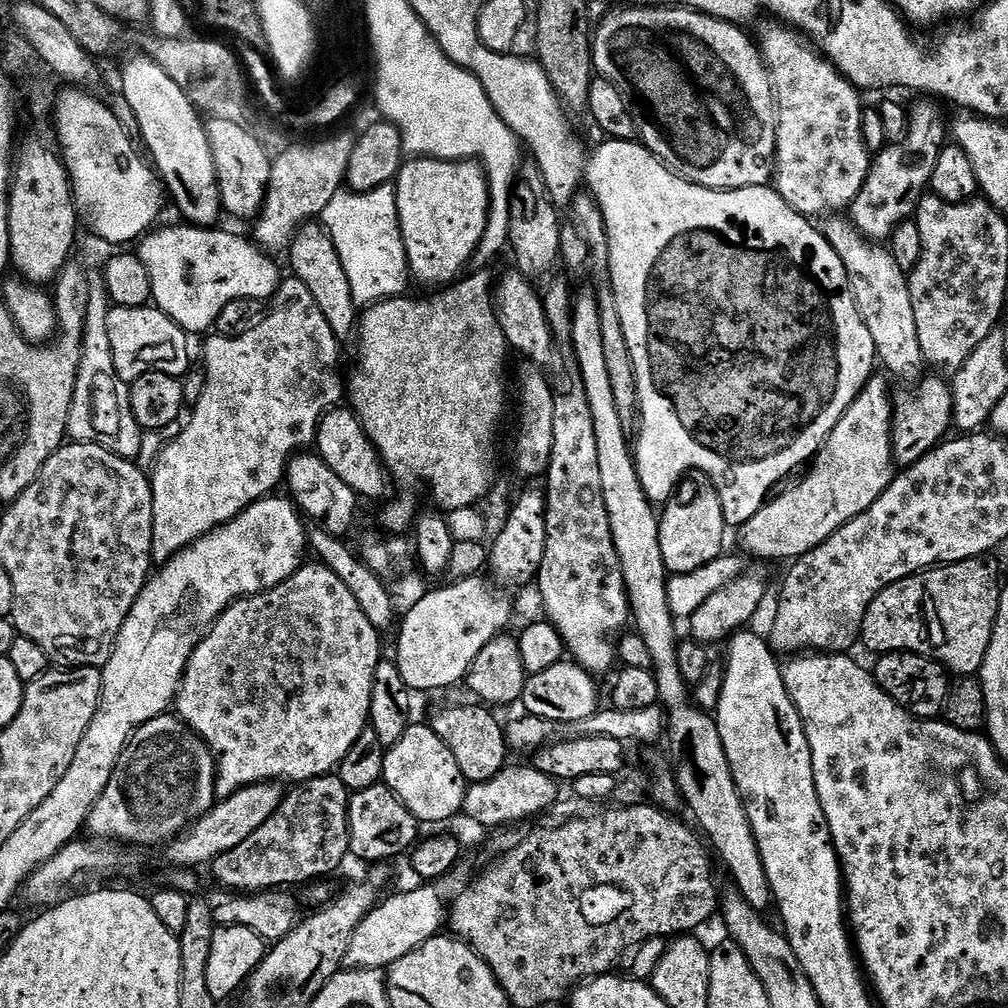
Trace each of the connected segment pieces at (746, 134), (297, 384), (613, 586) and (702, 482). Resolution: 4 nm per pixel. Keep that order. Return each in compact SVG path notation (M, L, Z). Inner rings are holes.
M624 8L621 12L612 12L600 24L600 29L594 32L594 44L597 49L609 48L616 55L616 64L628 75L630 83L636 87L636 92L648 103L650 111L656 115L656 120L668 131L668 140L672 148L693 168L690 179L693 184L703 188L719 188L721 190L735 190L738 188L759 188L767 185L774 176L776 163L776 129L766 121L773 119L776 110L776 98L772 86L772 77L768 75L768 65L760 55L759 47L744 33L743 27L730 24L726 20L716 20L704 12L697 12L690 8Z
M281 279L270 307L272 313L241 336L207 337L202 359L205 390L191 409L188 425L160 449L156 466L150 472L154 502L152 558L157 565L167 564L196 540L229 524L252 504L273 495L276 487L285 483L293 456L317 443L320 420L325 413L335 409L343 396L345 399L345 377L343 380L336 373L340 368L342 344L334 330L330 330L330 322L326 322L322 310L318 310L314 294L306 290L306 282Z
M574 382L561 392L559 389L555 397L554 450L546 473L546 546L538 575L540 600L548 615L545 616L547 623L553 624L558 635L564 639L567 655L589 674L611 673L612 663L616 664L618 660L617 640L625 631L624 623L629 623L630 609L614 538L610 534L606 502L602 498L602 473L598 471L598 438L594 438L594 417L590 414L590 402L582 383Z
M692 472L676 485L667 504L659 513L660 545L664 567L669 573L681 576L690 574L706 562L714 562L724 551L724 507L718 490L713 486L710 477L702 472Z

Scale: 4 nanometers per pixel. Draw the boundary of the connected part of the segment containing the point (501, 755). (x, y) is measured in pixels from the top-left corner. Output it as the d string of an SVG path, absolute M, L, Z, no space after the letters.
M471 703L440 708L430 717L434 734L438 734L438 738L442 738L446 746L450 746L450 754L454 754L454 762L458 762L458 770L462 770L469 785L494 778L494 774L501 772L509 763L508 756L510 757L506 728L502 720L500 724L491 707Z

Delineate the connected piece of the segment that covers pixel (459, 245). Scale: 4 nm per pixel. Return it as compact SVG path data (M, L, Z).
M412 158L400 169L394 181L397 212L400 219L401 236L408 251L408 271L424 284L448 286L471 265L472 256L480 244L488 225L488 175L475 160L434 160Z

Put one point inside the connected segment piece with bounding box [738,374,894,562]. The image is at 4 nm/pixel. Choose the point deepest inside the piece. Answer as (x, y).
(854, 467)

